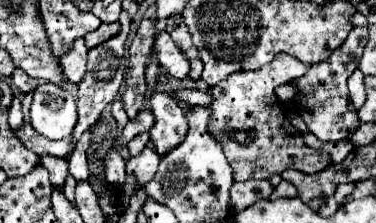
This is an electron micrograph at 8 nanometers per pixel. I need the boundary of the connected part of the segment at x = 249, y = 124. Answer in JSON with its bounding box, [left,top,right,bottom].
[208,53,332,181]

